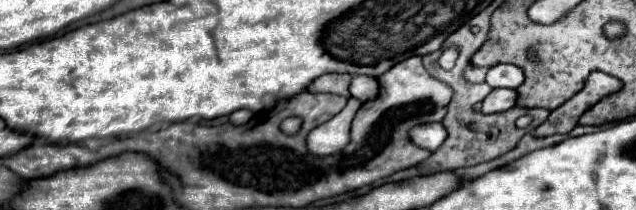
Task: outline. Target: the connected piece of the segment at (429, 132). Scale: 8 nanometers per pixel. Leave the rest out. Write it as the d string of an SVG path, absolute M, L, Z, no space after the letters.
M427 123L427 125L417 125L411 129L411 139L423 149L435 151L441 147L441 143L447 139L447 129L443 123Z

